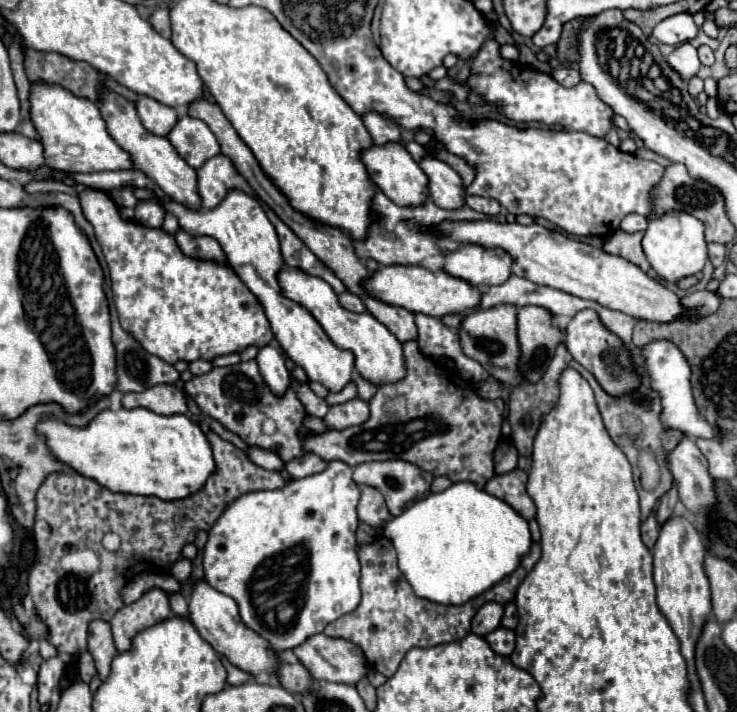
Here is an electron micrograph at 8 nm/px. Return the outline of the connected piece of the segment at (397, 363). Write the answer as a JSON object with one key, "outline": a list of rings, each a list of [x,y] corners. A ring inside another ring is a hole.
{"outline":[[[282,266],[282,270],[278,272],[278,284],[280,284],[280,290],[286,298],[304,306],[318,320],[318,324],[324,328],[328,338],[338,348],[354,352],[356,370],[366,380],[370,380],[372,384],[382,384],[382,382],[398,382],[406,376],[406,368],[404,368],[404,362],[402,362],[402,344],[370,312],[354,314],[354,312],[342,308],[338,304],[336,292],[330,288],[328,282],[324,282],[318,276],[310,276],[300,268]]]}

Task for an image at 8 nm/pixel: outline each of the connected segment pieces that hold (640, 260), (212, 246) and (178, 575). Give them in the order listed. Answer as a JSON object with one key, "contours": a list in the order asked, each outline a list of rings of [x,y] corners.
{"contours":[[[[618,230],[618,232],[614,232],[614,234],[610,236],[610,240],[604,244],[604,252],[608,252],[608,254],[616,254],[616,256],[622,256],[622,258],[626,258],[628,262],[636,264],[640,270],[648,272],[650,264],[648,264],[644,252],[642,252],[640,242],[642,242],[642,232],[626,234],[626,232]]],[[[182,228],[176,232],[176,242],[180,246],[180,250],[190,256],[190,258],[198,258],[198,260],[214,260],[218,264],[228,264],[226,254],[222,250],[222,246],[214,240],[214,238],[194,238],[190,234],[186,234]]],[[[186,558],[176,560],[176,562],[170,566],[170,574],[172,574],[176,580],[186,580],[186,578],[190,576],[188,564],[190,564],[190,560],[186,560]]]]}

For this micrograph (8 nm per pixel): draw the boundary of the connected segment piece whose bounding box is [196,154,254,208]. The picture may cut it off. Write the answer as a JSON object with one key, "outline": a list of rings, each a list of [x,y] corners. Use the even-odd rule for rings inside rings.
{"outline":[[[218,154],[218,156],[206,160],[196,170],[196,184],[198,184],[200,202],[204,208],[218,206],[218,202],[222,202],[222,194],[226,194],[226,190],[230,190],[230,186],[238,186],[238,190],[246,190],[248,194],[254,194],[254,190],[234,170],[230,158],[226,158],[224,154]]]}

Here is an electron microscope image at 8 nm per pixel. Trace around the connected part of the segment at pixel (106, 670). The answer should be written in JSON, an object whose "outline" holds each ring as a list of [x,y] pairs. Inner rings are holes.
{"outline":[[[106,620],[90,622],[90,628],[88,628],[88,650],[94,656],[98,676],[102,680],[106,680],[106,674],[110,674],[110,662],[112,662],[114,654],[118,654],[116,646],[114,646],[114,640],[112,640],[110,624]]]}

